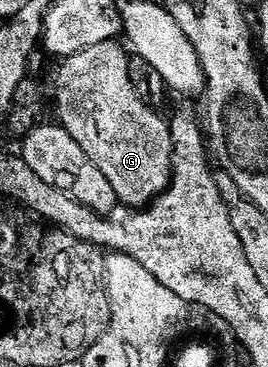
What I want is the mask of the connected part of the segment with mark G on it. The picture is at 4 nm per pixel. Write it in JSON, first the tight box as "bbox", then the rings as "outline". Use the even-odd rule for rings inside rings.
{"bbox":[54,41,174,208],"outline":[[[121,41],[104,44],[92,44],[76,56],[61,59],[58,75],[54,78],[54,102],[58,105],[58,118],[63,130],[66,130],[84,148],[88,160],[104,172],[108,184],[116,192],[119,203],[130,208],[145,208],[154,199],[159,198],[170,186],[174,169],[172,168],[172,136],[170,123],[161,118],[159,111],[146,106],[144,100],[136,94],[129,79],[129,60],[131,55]]]}

